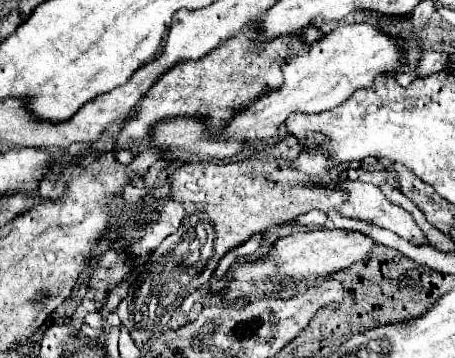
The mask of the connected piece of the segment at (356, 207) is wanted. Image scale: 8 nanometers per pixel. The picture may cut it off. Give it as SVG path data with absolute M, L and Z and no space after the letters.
M348 182L344 184L344 188L348 188L348 200L340 208L336 208L338 214L366 220L380 228L392 230L410 244L428 244L426 236L412 220L412 214L388 202L378 186L368 182Z

